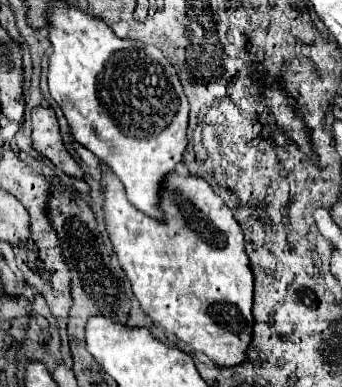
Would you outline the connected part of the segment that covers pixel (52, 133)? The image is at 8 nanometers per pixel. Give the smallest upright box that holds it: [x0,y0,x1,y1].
[31,106,83,178]

